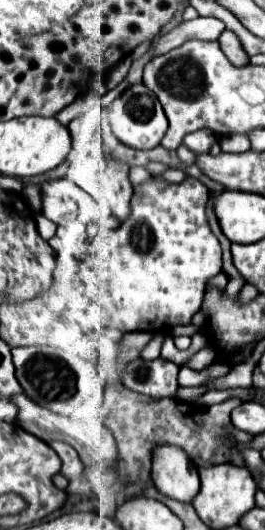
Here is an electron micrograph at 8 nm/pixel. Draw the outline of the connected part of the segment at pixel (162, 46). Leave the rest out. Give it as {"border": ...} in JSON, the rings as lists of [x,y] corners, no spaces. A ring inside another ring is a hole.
{"border":[[[197,17],[193,21],[183,21],[175,29],[171,29],[167,35],[163,35],[155,47],[155,55],[163,55],[175,47],[179,47],[185,39],[203,39],[203,41],[215,41],[225,29],[225,23],[215,17]]]}

